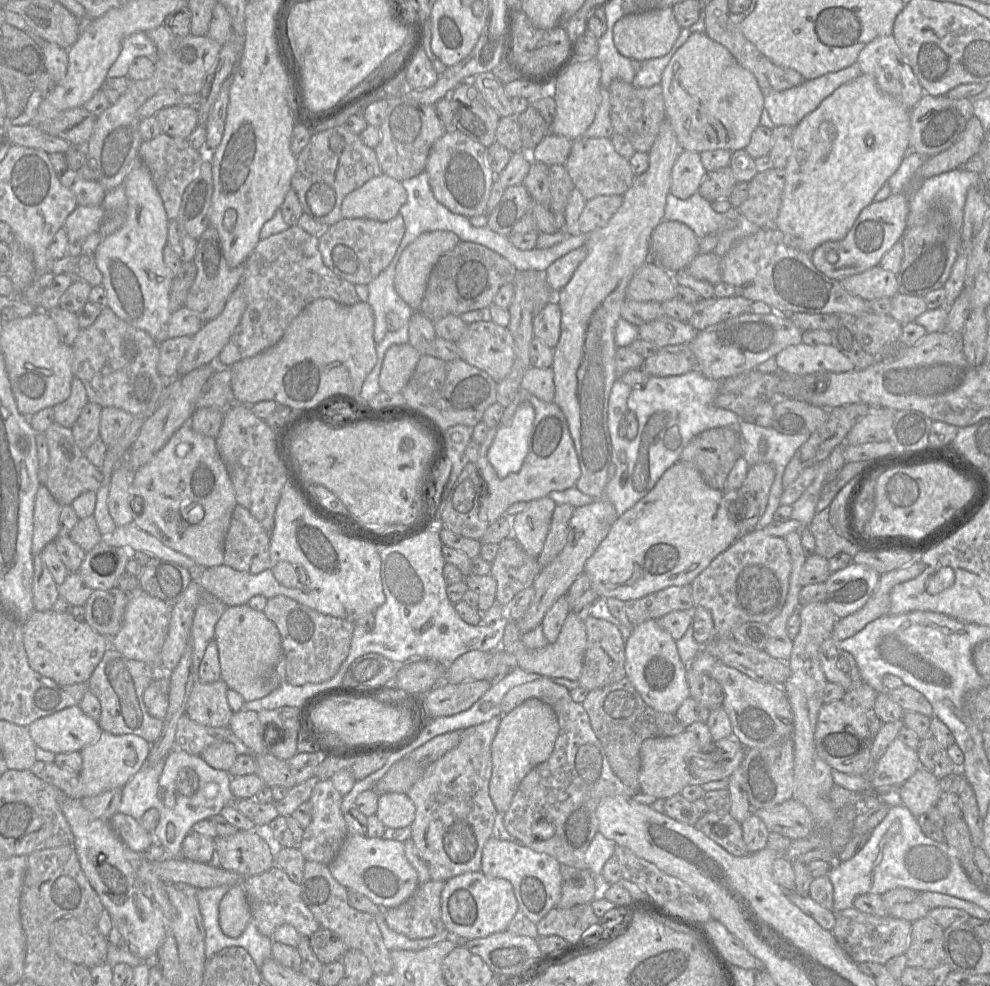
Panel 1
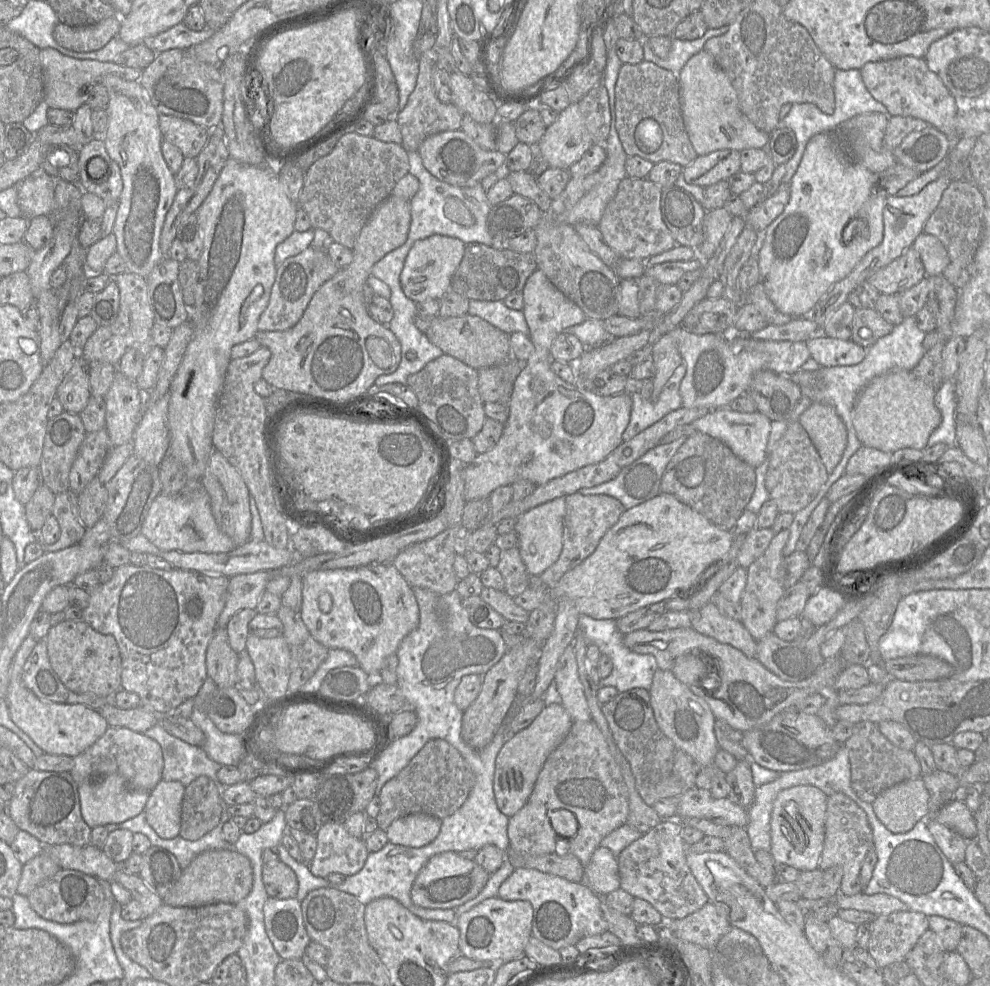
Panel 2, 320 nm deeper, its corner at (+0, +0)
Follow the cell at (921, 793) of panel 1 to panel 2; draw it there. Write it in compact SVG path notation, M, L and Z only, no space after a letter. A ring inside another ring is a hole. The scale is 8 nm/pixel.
M935 818L927 820L927 828L951 864L965 861L967 847L967 840L965 838L938 822Z

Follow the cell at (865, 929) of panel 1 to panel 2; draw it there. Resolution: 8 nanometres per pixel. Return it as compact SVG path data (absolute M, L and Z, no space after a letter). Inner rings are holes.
M896 911L869 922L867 951L880 969L905 961L921 935L929 929L928 916L921 912Z

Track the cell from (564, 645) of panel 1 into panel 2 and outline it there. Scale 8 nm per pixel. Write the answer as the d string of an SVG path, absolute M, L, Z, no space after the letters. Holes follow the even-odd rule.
M671 494L657 496L627 509L619 520L606 532L592 554L580 564L566 572L558 583L550 588L527 587L514 597L517 605L528 612L536 609L546 599L569 598L578 612L595 619L619 619L642 607L667 601L675 595L689 593L702 580L702 574L713 563L718 562L731 548L733 535L680 502Z

